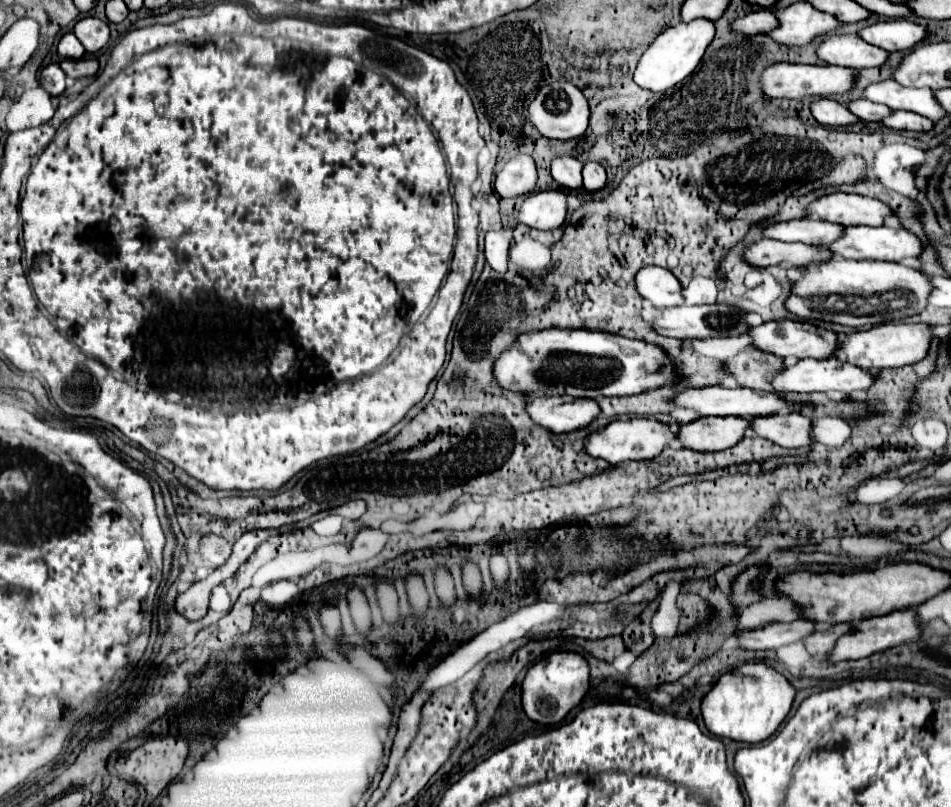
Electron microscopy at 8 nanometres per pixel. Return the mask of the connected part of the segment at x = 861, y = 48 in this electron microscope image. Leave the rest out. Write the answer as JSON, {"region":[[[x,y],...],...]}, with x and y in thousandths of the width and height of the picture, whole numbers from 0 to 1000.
{"region":[[[873,42],[862,57],[860,57],[860,69],[869,79],[879,79],[879,82],[890,82],[890,84],[917,84],[917,82],[927,82],[934,74],[934,64],[913,55],[904,45],[898,42]]]}

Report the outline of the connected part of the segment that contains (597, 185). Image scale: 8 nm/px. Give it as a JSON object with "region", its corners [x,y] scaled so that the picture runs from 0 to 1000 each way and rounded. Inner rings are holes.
{"region":[[[629,201],[614,203],[612,218],[614,218],[614,233],[618,238],[629,238],[629,235],[633,235],[637,230],[637,213]]]}

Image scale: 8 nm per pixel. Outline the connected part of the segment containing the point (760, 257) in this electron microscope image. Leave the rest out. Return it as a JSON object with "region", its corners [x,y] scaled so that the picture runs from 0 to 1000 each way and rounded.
{"region":[[[799,295],[789,302],[782,312],[782,320],[793,330],[812,330],[812,327],[831,327],[831,330],[852,330],[862,322],[873,322],[875,312],[862,305],[850,302],[826,302],[820,297]]]}

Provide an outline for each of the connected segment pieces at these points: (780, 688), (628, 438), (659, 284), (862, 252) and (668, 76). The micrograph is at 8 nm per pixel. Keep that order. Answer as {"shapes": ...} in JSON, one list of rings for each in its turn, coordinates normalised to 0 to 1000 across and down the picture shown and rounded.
{"shapes":[[[[789,820],[757,838],[757,843],[738,867],[738,890],[751,912],[797,922],[812,912],[829,887],[835,860],[835,850],[812,825],[803,820]]],[[[665,515],[656,520],[646,520],[637,530],[623,535],[614,545],[614,558],[627,568],[635,568],[641,575],[654,575],[654,572],[673,572],[673,570],[683,570],[696,560],[713,538],[698,523],[690,520],[688,515]]],[[[679,330],[669,340],[669,357],[673,367],[683,372],[692,382],[705,382],[719,377],[715,347],[700,332]]],[[[896,280],[890,290],[873,302],[873,310],[887,320],[898,322],[934,322],[946,325],[948,320],[965,320],[972,302],[951,283],[917,283]]],[[[734,22],[728,25],[726,30],[717,27],[709,35],[698,37],[686,55],[683,59],[675,67],[671,84],[667,89],[667,102],[675,109],[681,109],[686,114],[698,114],[707,107],[711,107],[713,102],[717,102],[721,94],[726,94],[730,89],[730,84],[734,82],[736,72],[740,69],[740,62],[744,59],[744,55],[751,47],[751,27],[742,25],[742,22]]]]}

